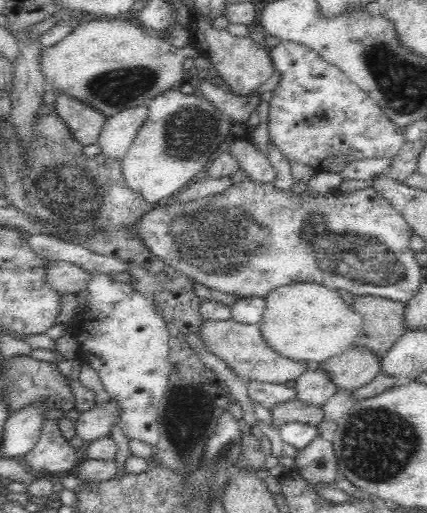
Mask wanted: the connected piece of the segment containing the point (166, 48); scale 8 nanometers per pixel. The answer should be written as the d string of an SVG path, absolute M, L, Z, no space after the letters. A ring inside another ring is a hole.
M111 18L111 19L89 19L89 21L83 21L82 24L79 24L79 27L75 27L73 31L65 34L57 43L54 43L52 46L43 49L40 53L40 72L42 73L43 79L45 79L45 84L47 90L63 96L69 96L71 100L77 100L84 105L92 107L95 111L101 113L105 117L113 117L117 113L123 111L123 109L129 109L129 107L139 107L139 105L146 105L149 100L153 99L159 94L162 94L165 90L175 89L182 82L182 76L184 74L183 62L187 57L196 58L197 56L204 56L200 51L192 50L190 46L183 46L182 48L177 48L171 44L165 35L161 35L157 32L147 31L141 28L139 23L131 23L131 21L125 21L121 18Z

